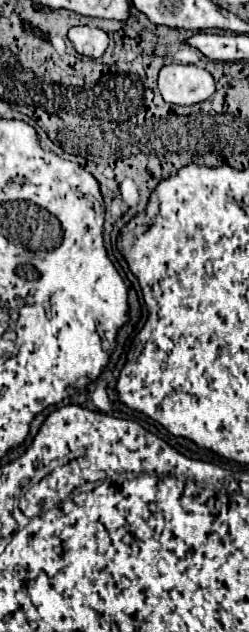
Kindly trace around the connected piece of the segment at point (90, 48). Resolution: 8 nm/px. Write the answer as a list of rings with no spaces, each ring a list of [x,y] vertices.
[[[76,26],[68,30],[68,38],[74,44],[74,48],[88,58],[100,58],[108,48],[108,34],[100,28]]]

